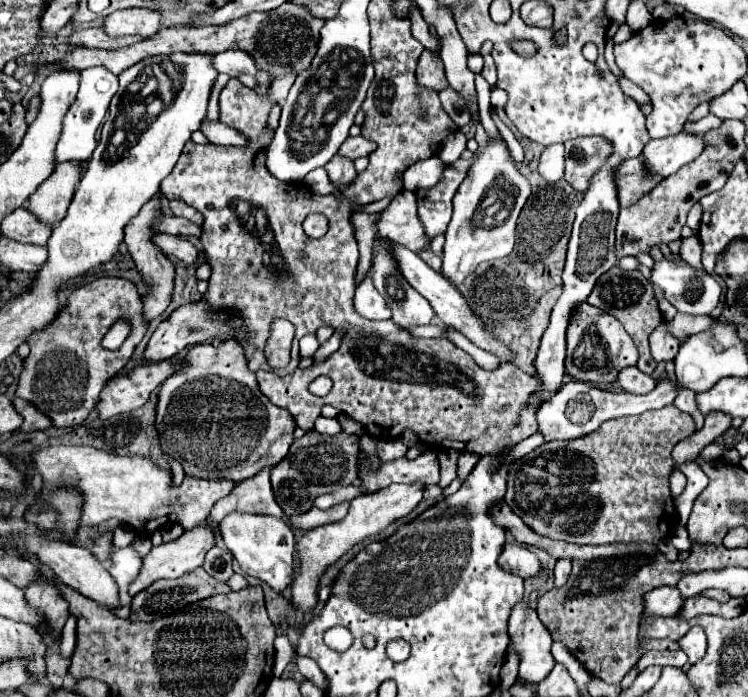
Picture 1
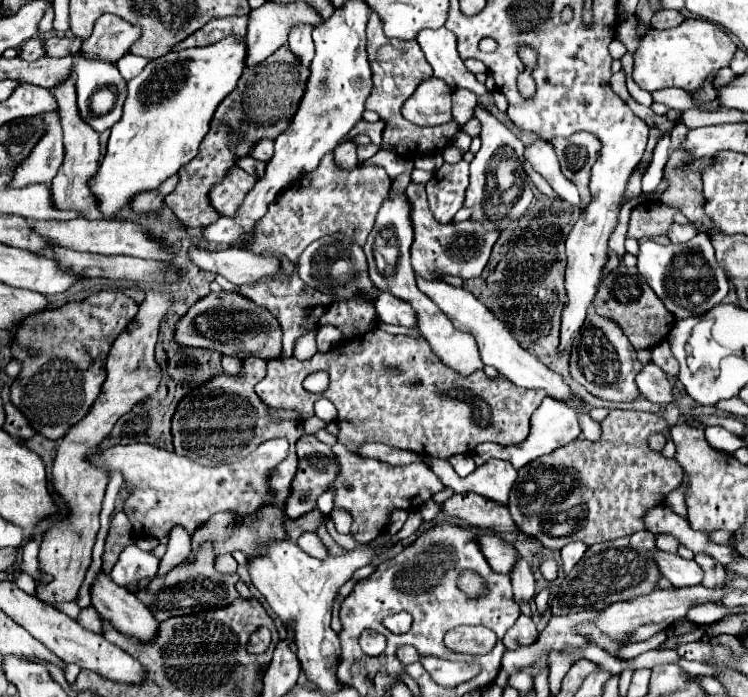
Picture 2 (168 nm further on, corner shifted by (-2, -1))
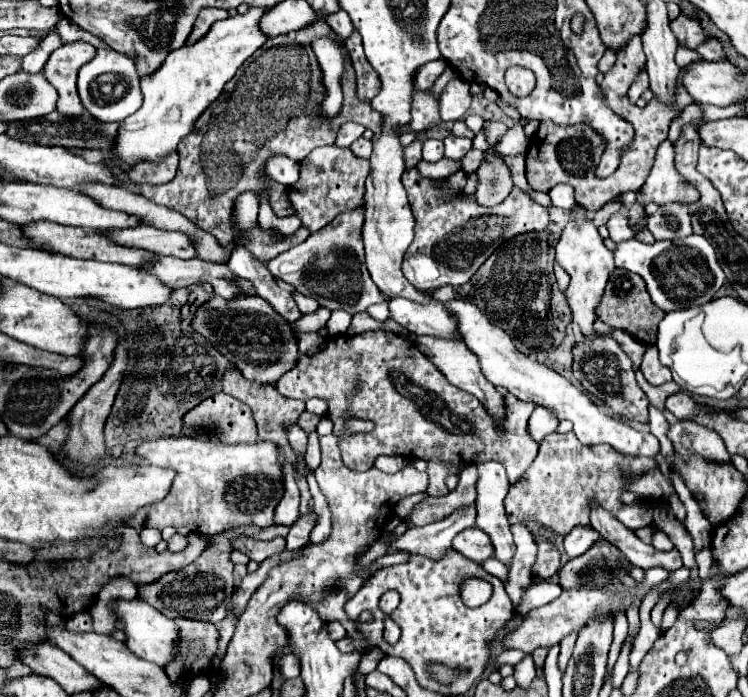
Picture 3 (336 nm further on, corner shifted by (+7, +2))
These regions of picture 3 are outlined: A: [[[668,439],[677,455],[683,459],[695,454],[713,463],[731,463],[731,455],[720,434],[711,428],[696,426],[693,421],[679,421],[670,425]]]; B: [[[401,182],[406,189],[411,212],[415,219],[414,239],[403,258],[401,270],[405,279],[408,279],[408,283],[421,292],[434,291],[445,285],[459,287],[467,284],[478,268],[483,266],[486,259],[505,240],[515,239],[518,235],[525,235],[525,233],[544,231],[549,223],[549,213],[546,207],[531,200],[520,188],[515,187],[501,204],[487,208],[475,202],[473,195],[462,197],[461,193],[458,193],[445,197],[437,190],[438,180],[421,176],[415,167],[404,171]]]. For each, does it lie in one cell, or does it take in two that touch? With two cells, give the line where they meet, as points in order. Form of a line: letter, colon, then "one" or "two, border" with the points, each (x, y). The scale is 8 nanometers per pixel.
A: one
B: one

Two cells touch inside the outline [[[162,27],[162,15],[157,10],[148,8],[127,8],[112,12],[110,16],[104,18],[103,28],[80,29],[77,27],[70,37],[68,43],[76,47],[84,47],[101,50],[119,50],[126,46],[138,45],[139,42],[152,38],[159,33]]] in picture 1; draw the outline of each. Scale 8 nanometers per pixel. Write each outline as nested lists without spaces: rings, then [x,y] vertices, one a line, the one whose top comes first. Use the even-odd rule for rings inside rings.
[[[127,8],[104,18],[104,29],[111,36],[141,35],[152,38],[162,27],[162,15],[148,8]]]
[[[77,27],[68,43],[76,47],[84,47],[101,50],[119,50],[126,46],[138,45],[146,41],[147,37],[141,35],[111,36],[104,28],[80,29]]]

